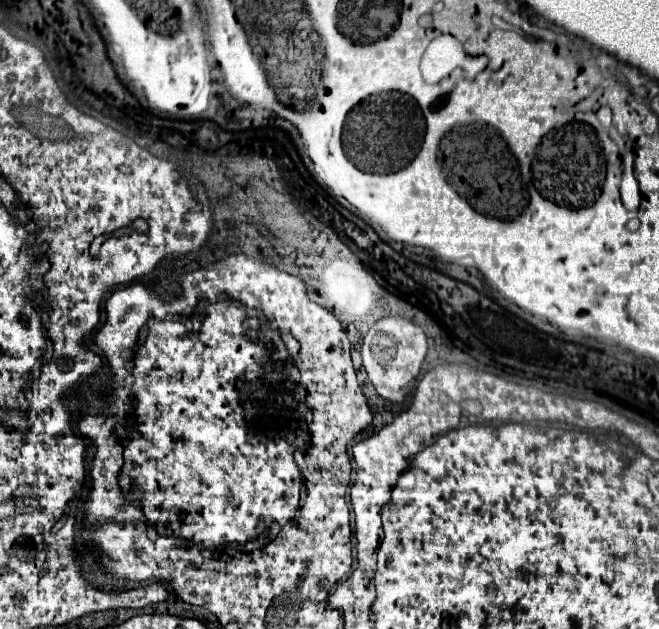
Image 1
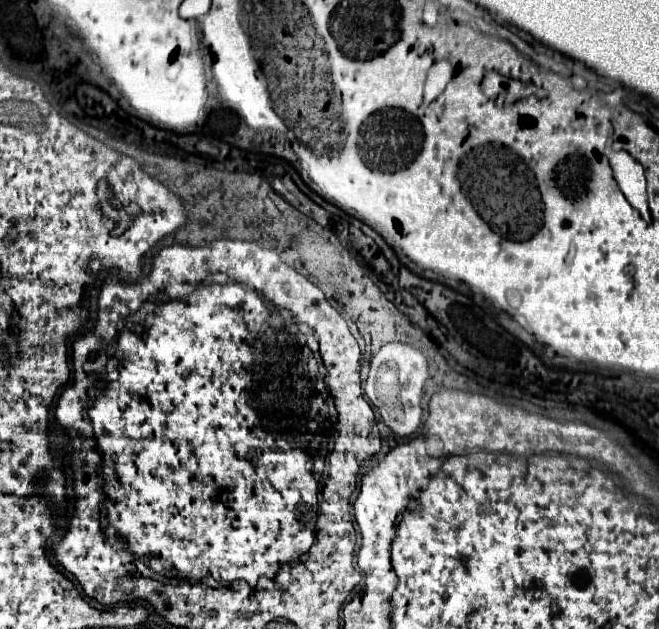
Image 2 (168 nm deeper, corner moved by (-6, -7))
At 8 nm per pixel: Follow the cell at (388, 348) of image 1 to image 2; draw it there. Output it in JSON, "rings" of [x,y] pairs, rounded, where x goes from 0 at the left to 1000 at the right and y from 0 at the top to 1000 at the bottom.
{"rings":[[[586,545],[561,574],[555,631],[574,650],[580,672],[607,698],[628,692],[640,669],[640,618],[649,603],[649,577],[637,555],[616,545]]]}

